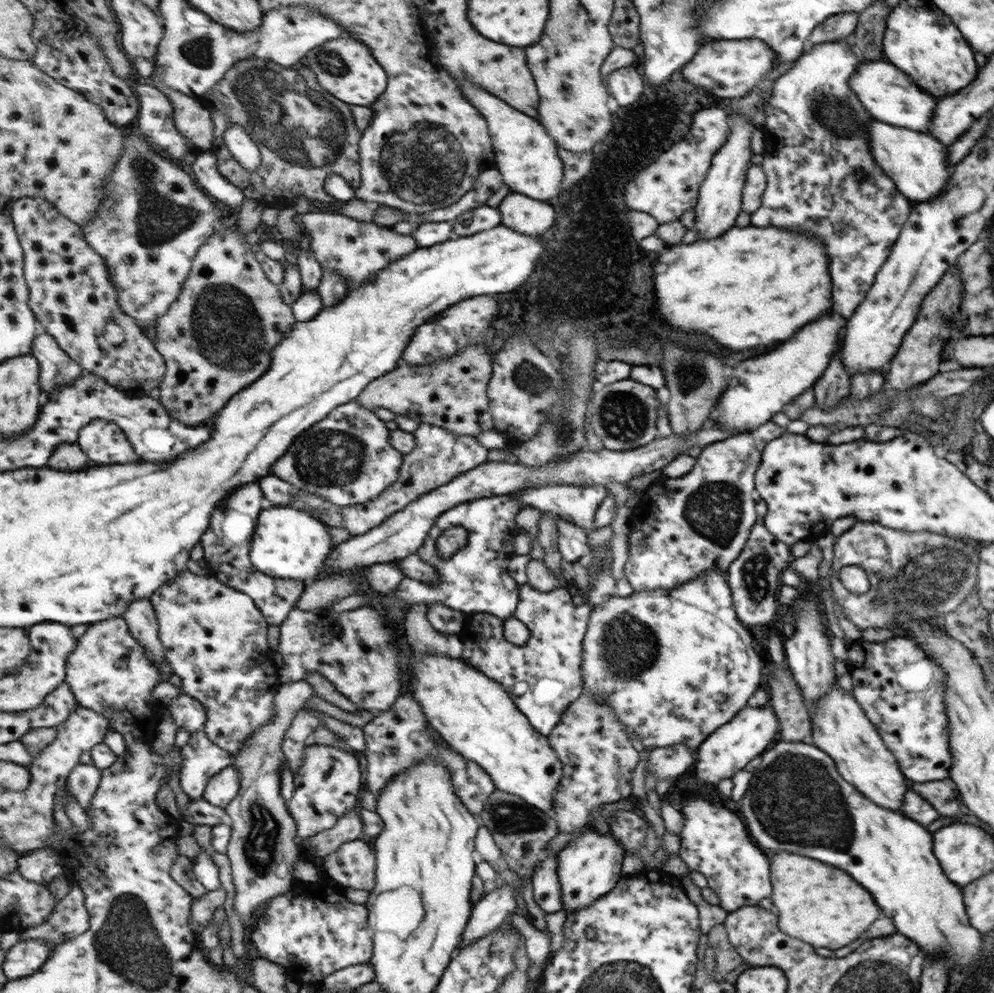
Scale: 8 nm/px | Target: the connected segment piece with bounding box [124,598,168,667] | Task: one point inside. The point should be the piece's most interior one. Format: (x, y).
(142, 616)

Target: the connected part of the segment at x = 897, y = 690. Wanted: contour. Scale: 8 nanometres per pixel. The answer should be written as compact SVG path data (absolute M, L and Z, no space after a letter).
M894 636L888 640L882 642L868 642L863 638L860 640L854 640L848 647L848 660L846 660L847 666L851 672L852 678L852 694L856 699L856 702L860 705L860 708L865 712L865 715L870 719L870 722L877 727L881 738L888 746L888 749L897 757L897 761L903 771L905 777L909 782L930 782L930 781L949 781L950 768L953 764L953 757L950 747L949 728L948 728L948 707L945 706L945 670L941 667L941 663L930 656L929 652L926 652L925 648L922 648L920 642L916 639L908 638L906 636Z

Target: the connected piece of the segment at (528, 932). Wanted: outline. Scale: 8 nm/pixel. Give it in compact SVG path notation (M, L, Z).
M516 912L510 917L513 923L513 929L518 930L525 938L525 947L528 951L530 964L542 964L550 956L552 951L552 934L551 938L548 933L542 933L537 930L532 921Z

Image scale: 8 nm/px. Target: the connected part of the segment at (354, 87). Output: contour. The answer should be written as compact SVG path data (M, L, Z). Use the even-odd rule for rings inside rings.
M346 36L327 42L310 53L310 68L322 86L351 105L370 107L387 87L387 74L372 56L371 50L355 36Z

